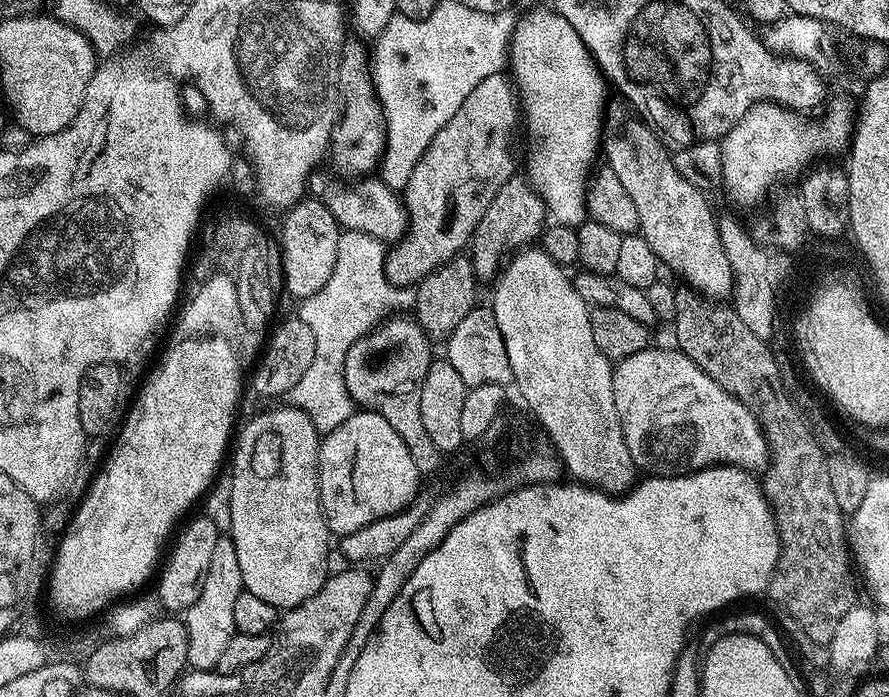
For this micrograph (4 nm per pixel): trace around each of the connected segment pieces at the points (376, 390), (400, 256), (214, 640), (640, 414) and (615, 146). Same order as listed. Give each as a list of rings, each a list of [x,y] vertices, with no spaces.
[[[392,314],[350,346],[344,363],[346,390],[350,390],[353,405],[376,412],[394,426],[394,434],[406,442],[406,450],[410,450],[421,474],[438,471],[442,460],[422,423],[422,382],[434,359],[432,347],[433,341],[411,315]]]
[[[495,72],[490,74],[490,78],[482,78],[482,82],[466,94],[466,102],[458,106],[454,118],[450,118],[450,122],[434,134],[430,146],[426,146],[426,154],[422,154],[402,190],[404,209],[408,211],[408,231],[402,240],[395,241],[387,249],[384,258],[386,278],[391,284],[397,288],[419,285],[439,264],[461,255],[469,247],[478,222],[482,222],[482,214],[486,214],[490,202],[494,202],[494,194],[498,194],[498,190],[506,186],[514,174],[512,139],[516,136],[516,123],[519,125],[521,120],[522,105],[513,77],[504,72]]]
[[[221,534],[218,542],[214,542],[214,555],[210,557],[210,570],[206,570],[206,582],[202,582],[202,594],[198,594],[198,602],[183,613],[188,639],[188,668],[197,673],[213,671],[222,654],[226,650],[226,642],[237,635],[234,626],[234,601],[244,591],[242,569],[238,566],[238,550],[234,550],[231,535]]]
[[[672,346],[644,348],[613,367],[612,382],[626,450],[641,473],[684,476],[713,464],[767,468],[770,449],[755,414],[722,390],[685,352]]]
[[[635,119],[626,121],[617,132],[607,133],[602,152],[608,155],[607,168],[622,182],[638,210],[639,235],[650,242],[650,250],[665,269],[673,268],[684,276],[687,287],[710,300],[727,301],[733,295],[732,268],[705,189],[686,182],[674,166],[673,153],[664,149],[665,141],[643,119]]]

